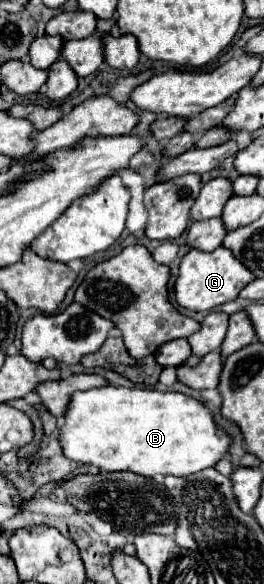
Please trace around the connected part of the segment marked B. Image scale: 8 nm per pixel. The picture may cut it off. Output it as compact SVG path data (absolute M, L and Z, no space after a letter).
M102 386L84 392L74 392L70 396L70 404L64 412L64 424L58 428L60 436L58 442L66 458L82 464L92 464L106 472L130 470L142 476L190 476L204 468L214 466L230 446L228 436L216 436L216 424L212 420L210 410L180 392L158 392L148 388L116 388L116 386Z

